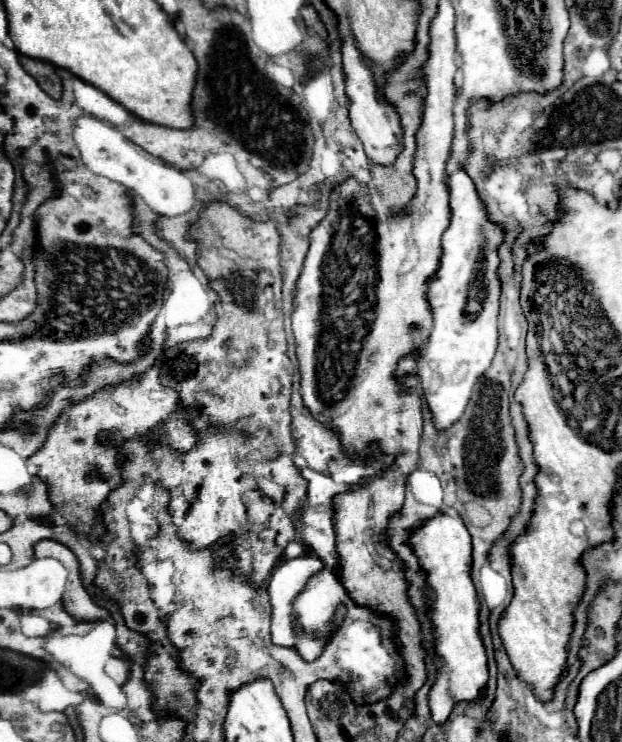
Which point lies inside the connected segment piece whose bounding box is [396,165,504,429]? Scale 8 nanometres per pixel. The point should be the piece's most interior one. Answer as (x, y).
(465, 299)

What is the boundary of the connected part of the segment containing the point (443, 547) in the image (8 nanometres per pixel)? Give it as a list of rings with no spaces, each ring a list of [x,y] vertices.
[[[436,515],[410,539],[420,565],[428,571],[434,589],[434,635],[438,653],[438,679],[430,689],[430,711],[436,725],[444,725],[460,701],[484,697],[488,685],[488,659],[480,635],[480,603],[472,581],[472,541],[460,517]]]

